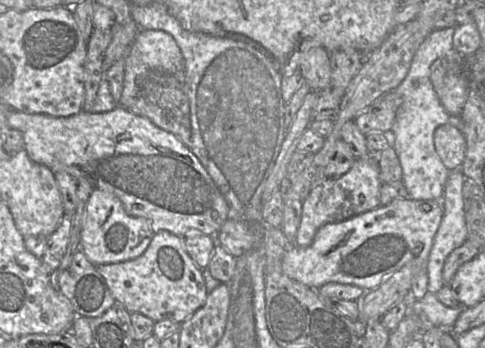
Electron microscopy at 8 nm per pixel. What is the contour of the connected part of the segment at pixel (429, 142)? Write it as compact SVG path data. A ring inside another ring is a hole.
M454 28L434 29L416 51L409 72L395 89L400 105L391 130L390 145L395 150L403 172L403 184L409 197L416 201L441 199L450 170L441 161L434 146L434 132L441 125L452 125L461 130L462 119L447 112L430 81L430 67L434 61L450 54Z

